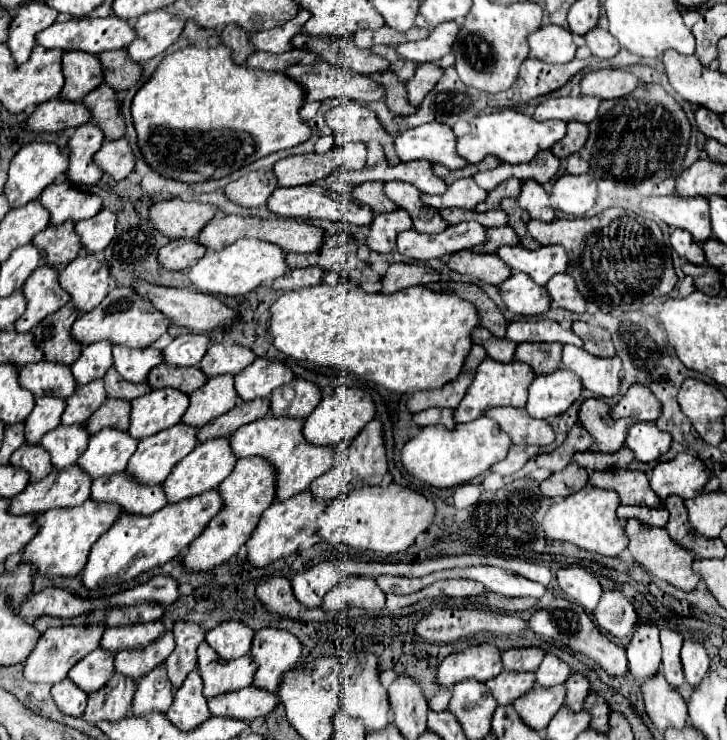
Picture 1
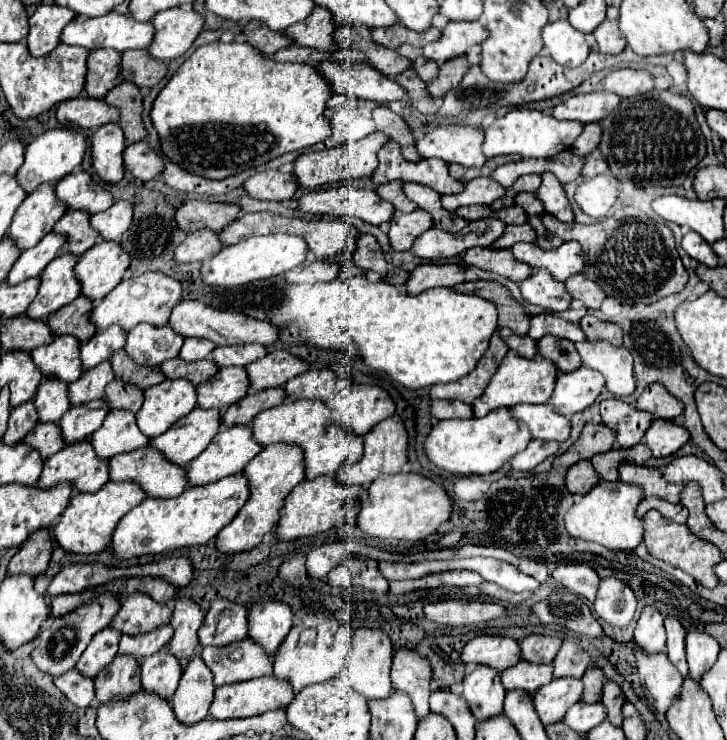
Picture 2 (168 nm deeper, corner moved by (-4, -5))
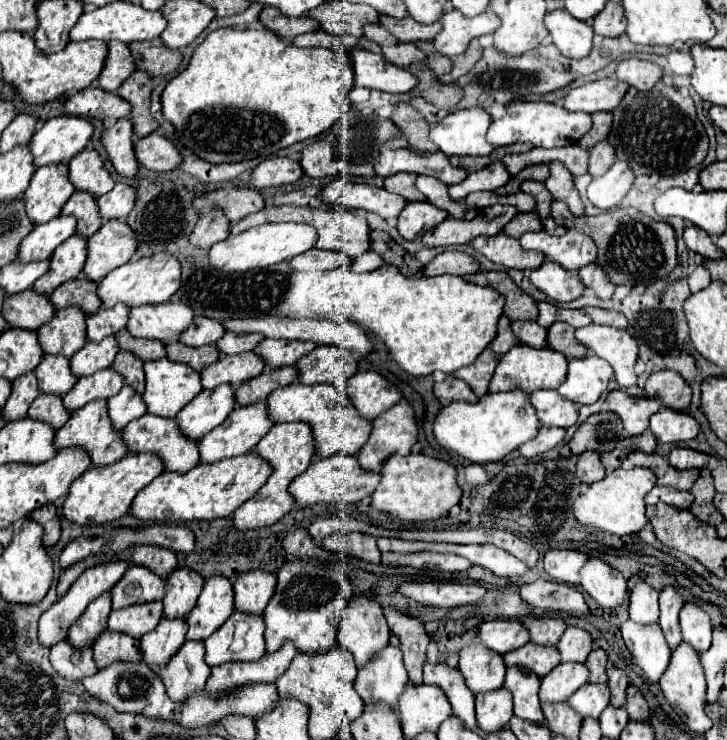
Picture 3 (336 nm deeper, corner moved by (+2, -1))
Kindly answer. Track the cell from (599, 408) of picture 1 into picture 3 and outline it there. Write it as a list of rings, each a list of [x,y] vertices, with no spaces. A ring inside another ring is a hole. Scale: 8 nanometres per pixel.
[[[611,391],[607,395],[607,405],[623,421],[627,435],[641,435],[649,427],[649,417],[659,411],[659,399],[631,397],[625,391]]]

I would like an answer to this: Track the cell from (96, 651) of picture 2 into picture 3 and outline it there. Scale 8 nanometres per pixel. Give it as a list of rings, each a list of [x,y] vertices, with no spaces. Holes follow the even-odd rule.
[[[103,593],[99,599],[95,599],[87,607],[83,617],[69,629],[69,643],[75,649],[93,647],[93,643],[97,641],[101,631],[105,631],[111,611],[113,611],[111,609],[111,595]]]

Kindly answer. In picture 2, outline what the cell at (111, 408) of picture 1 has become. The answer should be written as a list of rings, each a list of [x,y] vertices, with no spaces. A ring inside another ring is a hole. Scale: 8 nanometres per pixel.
[[[113,379],[105,389],[105,399],[111,403],[111,409],[127,409],[137,413],[143,405],[143,389],[121,379]]]

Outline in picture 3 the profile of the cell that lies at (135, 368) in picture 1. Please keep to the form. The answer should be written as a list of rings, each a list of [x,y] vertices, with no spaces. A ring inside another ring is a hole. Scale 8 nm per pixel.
[[[165,303],[165,305],[141,305],[129,311],[127,331],[139,339],[155,339],[167,343],[171,337],[179,337],[193,323],[193,311],[183,303]]]

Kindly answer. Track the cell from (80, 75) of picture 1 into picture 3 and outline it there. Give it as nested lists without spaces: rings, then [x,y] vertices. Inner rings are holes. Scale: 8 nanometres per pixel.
[[[111,41],[107,43],[107,59],[99,75],[99,87],[105,91],[117,91],[119,85],[133,73],[133,57],[125,43]]]

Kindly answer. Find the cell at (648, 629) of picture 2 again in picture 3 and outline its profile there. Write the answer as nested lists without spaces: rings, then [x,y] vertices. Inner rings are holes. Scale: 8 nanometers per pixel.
[[[637,583],[629,597],[629,617],[641,625],[653,625],[659,621],[657,591],[647,583]]]

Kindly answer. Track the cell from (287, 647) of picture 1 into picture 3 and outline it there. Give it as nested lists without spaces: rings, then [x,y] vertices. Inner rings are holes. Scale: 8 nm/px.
[[[249,571],[237,577],[235,589],[235,609],[241,613],[261,615],[265,613],[273,593],[275,593],[277,577],[265,571]]]

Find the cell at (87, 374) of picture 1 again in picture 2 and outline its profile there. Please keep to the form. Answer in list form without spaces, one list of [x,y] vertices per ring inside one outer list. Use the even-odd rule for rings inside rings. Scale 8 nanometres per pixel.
[[[111,325],[109,329],[97,331],[87,343],[81,347],[81,361],[83,369],[91,369],[93,365],[99,365],[101,361],[109,359],[111,353],[125,347],[125,331],[119,325]]]

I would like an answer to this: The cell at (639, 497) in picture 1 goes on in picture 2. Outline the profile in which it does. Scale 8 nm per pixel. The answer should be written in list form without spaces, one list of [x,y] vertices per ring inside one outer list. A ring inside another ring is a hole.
[[[621,465],[619,467],[621,473],[621,481],[627,483],[635,483],[643,489],[645,497],[653,495],[653,497],[663,497],[669,503],[679,503],[681,499],[681,491],[685,489],[685,485],[671,485],[665,481],[665,477],[661,475],[659,469],[647,467],[647,465]]]

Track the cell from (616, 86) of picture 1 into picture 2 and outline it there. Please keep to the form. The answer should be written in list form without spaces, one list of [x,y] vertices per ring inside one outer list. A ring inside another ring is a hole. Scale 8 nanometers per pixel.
[[[617,69],[605,77],[603,89],[621,97],[641,95],[653,89],[653,75],[645,69]]]

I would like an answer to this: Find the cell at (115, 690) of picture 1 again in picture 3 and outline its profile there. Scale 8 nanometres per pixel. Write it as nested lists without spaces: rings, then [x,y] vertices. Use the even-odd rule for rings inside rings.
[[[105,629],[99,635],[97,643],[93,645],[93,657],[99,669],[105,669],[107,665],[115,661],[141,661],[143,659],[137,639],[125,633],[113,633],[109,629]]]

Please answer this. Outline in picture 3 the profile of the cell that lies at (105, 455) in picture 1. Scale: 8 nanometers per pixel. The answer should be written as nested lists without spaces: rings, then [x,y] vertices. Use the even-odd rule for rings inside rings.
[[[123,385],[123,389],[107,401],[107,413],[113,429],[121,431],[129,421],[145,413],[145,403],[141,401],[141,395],[137,395],[129,385]]]

